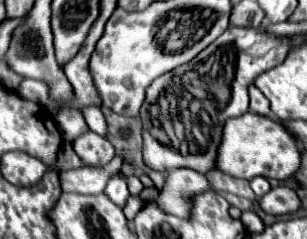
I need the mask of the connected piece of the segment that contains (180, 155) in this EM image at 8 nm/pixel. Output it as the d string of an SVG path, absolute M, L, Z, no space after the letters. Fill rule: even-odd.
M230 25L194 61L154 79L140 107L144 163L154 171L186 167L206 174L216 169L226 119L240 117L248 111L248 87L260 73L280 65L290 45L290 37L272 35L260 27Z

